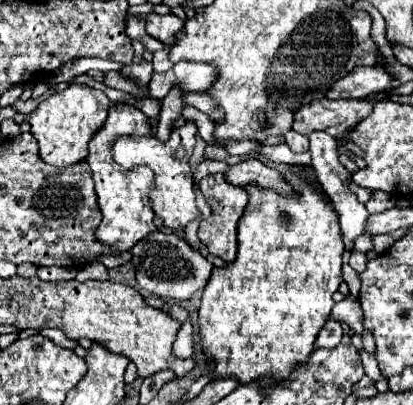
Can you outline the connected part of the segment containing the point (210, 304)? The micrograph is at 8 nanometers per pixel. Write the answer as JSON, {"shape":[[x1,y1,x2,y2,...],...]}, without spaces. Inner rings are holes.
{"shape":[[296,171,284,173,300,193,300,199,284,199,274,191,248,185,248,207,238,223,238,255,226,267,214,267,212,277,202,293,198,311,200,345,202,353,212,361,206,361,204,373,212,371,212,379,236,377,238,385,256,383,262,377,288,379,290,373,308,361,314,351,314,341,328,321,334,307,332,295,342,283,342,233,338,227,338,215,324,203,308,183,300,179]]}

